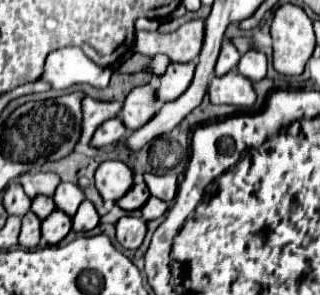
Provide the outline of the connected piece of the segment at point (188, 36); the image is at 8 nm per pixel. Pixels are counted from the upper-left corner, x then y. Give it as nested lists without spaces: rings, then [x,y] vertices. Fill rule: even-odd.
[[[193,20],[169,34],[137,32],[133,48],[145,56],[167,54],[171,62],[193,62],[203,44],[203,24],[203,20]]]

